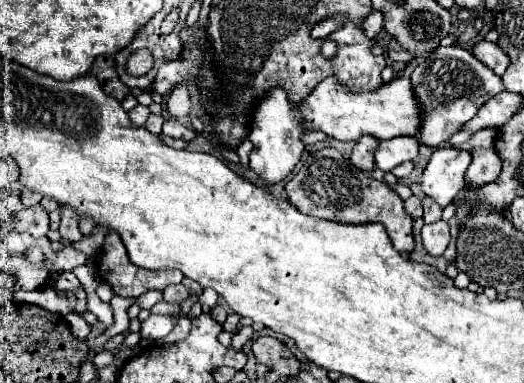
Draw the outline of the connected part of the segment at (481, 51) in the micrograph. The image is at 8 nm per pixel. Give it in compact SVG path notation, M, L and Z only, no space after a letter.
M480 41L474 45L472 49L472 55L484 63L486 67L490 67L496 75L504 75L504 71L508 69L508 55L496 45L496 43L490 43L490 41Z

